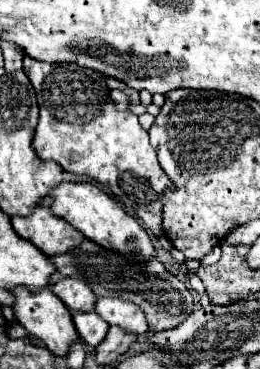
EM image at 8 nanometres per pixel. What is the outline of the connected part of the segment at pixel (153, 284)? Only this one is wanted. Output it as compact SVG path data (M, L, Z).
M84 239L76 249L70 249L68 253L58 253L48 259L58 273L68 277L80 277L98 297L120 297L136 303L144 311L148 327L154 333L178 327L194 309L192 293L180 279L168 273L158 259L132 263L122 253L104 249L90 239Z

